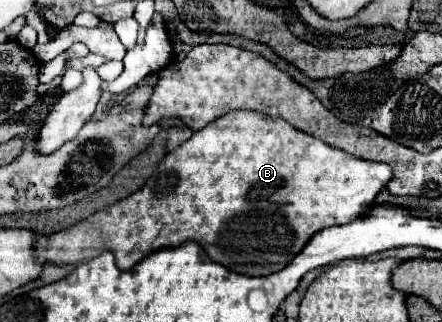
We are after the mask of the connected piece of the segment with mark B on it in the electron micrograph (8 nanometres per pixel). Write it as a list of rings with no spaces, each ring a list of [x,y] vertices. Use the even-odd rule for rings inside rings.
[[[229,111],[227,115],[215,119],[213,123],[209,123],[207,127],[203,127],[201,131],[195,131],[189,141],[185,141],[177,149],[169,151],[165,155],[165,159],[159,163],[157,171],[149,177],[149,181],[139,191],[135,191],[133,195],[129,195],[129,197],[125,197],[125,199],[121,199],[121,201],[117,201],[117,203],[113,203],[113,205],[109,205],[109,207],[93,213],[93,215],[89,215],[87,219],[75,223],[69,229],[61,229],[57,233],[39,237],[39,241],[35,243],[35,253],[37,253],[37,257],[43,263],[49,261],[49,263],[57,263],[57,265],[67,265],[67,263],[83,263],[83,261],[89,261],[89,259],[97,257],[101,251],[113,251],[119,269],[129,271],[141,259],[145,259],[145,255],[151,253],[151,251],[157,251],[157,249],[163,249],[163,247],[175,247],[175,245],[181,245],[185,241],[197,241],[205,249],[205,253],[211,257],[211,261],[221,263],[221,265],[227,263],[225,267],[231,269],[231,271],[235,271],[235,273],[251,275],[251,277],[271,275],[271,273],[277,273],[283,267],[287,267],[301,253],[301,249],[309,243],[309,239],[315,233],[319,233],[321,229],[333,227],[333,225],[345,225],[345,223],[351,223],[357,217],[361,217],[373,205],[377,193],[387,187],[387,181],[391,177],[393,177],[393,169],[387,163],[375,163],[375,161],[367,161],[367,159],[359,159],[355,155],[349,155],[349,153],[345,153],[341,149],[335,149],[335,147],[319,141],[317,137],[313,137],[309,133],[301,133],[299,129],[291,127],[283,119],[269,117],[269,115],[259,113],[259,111]]]

